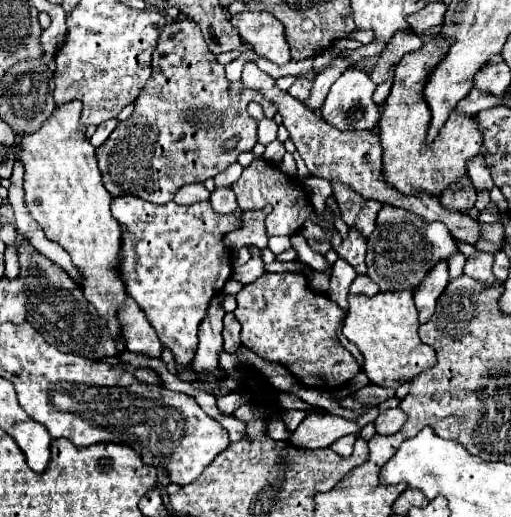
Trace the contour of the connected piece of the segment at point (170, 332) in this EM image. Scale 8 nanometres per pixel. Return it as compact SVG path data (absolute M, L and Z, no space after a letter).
M120 195L120 197L112 197L110 211L112 217L122 225L122 249L120 249L118 271L122 273L126 293L146 313L146 319L158 333L160 341L172 349L174 361L186 369L192 365L196 353L196 345L198 345L196 333L198 333L200 319L204 319L204 307L208 307L208 299L212 299L212 295L224 289L224 283L232 273L230 249L222 243L222 239L226 233L240 229L242 223L234 213L218 215L212 209L210 201L200 201L192 205L176 205L176 203L154 205L150 201L132 195Z

